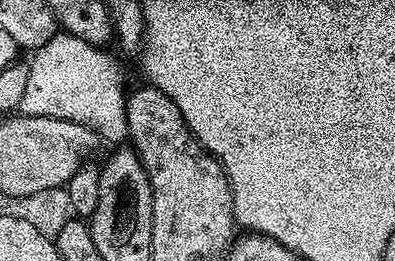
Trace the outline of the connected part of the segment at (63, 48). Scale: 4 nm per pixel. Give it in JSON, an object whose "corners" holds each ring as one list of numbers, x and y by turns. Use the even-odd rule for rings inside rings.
{"corners":[[58,31,54,37,48,40,48,43,45,43,44,46,39,49,33,50,32,56,34,57,28,61,28,83,25,84,24,97,20,100,20,103,17,107,17,112,23,117,51,117,52,119,68,119,69,121,75,121,80,123,84,127,88,127,92,130,93,133,98,134,99,138,103,142,106,141,118,141,114,143,122,143,127,140,128,134,126,132,126,99,128,96,128,88,126,89,126,81,122,78,122,69,118,66,118,61,114,57,109,57,106,54,107,50,105,48,92,45,80,39,76,35,67,33,65,31]]}

